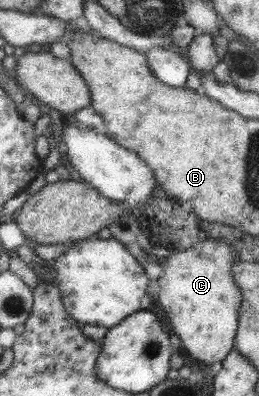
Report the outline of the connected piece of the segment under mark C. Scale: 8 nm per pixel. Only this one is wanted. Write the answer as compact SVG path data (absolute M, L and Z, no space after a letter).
M203 238L191 248L172 253L162 265L162 275L158 279L158 305L168 317L168 325L172 319L172 331L178 335L181 346L193 357L206 365L217 367L233 349L237 334L237 318L241 310L241 290L230 277L230 269L238 260L238 255L223 239Z

